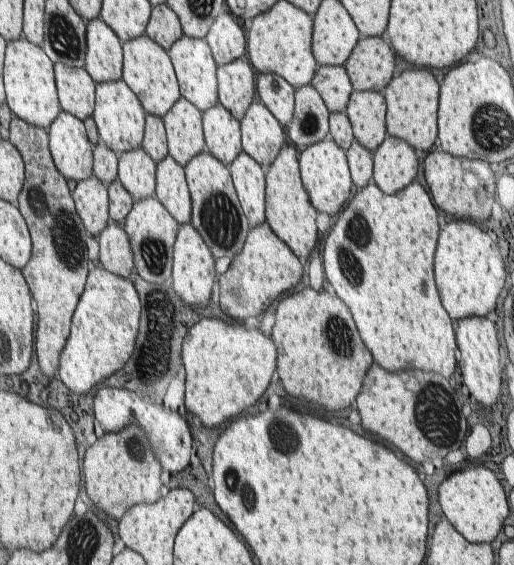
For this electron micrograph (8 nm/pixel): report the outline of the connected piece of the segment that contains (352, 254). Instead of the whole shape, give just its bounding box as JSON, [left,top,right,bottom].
[321,180,457,377]

